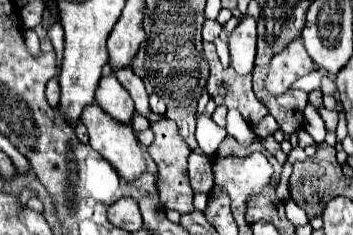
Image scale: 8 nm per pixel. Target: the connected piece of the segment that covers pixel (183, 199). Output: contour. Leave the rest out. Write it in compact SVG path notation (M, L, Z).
M162 119L162 121L152 123L152 131L154 131L156 137L154 137L152 145L148 147L148 153L158 165L158 193L160 193L160 199L162 199L166 209L176 209L180 213L192 213L194 211L194 205L192 205L194 193L192 193L190 183L188 183L188 155L192 153L192 149L180 137L176 123L170 121L170 119Z

